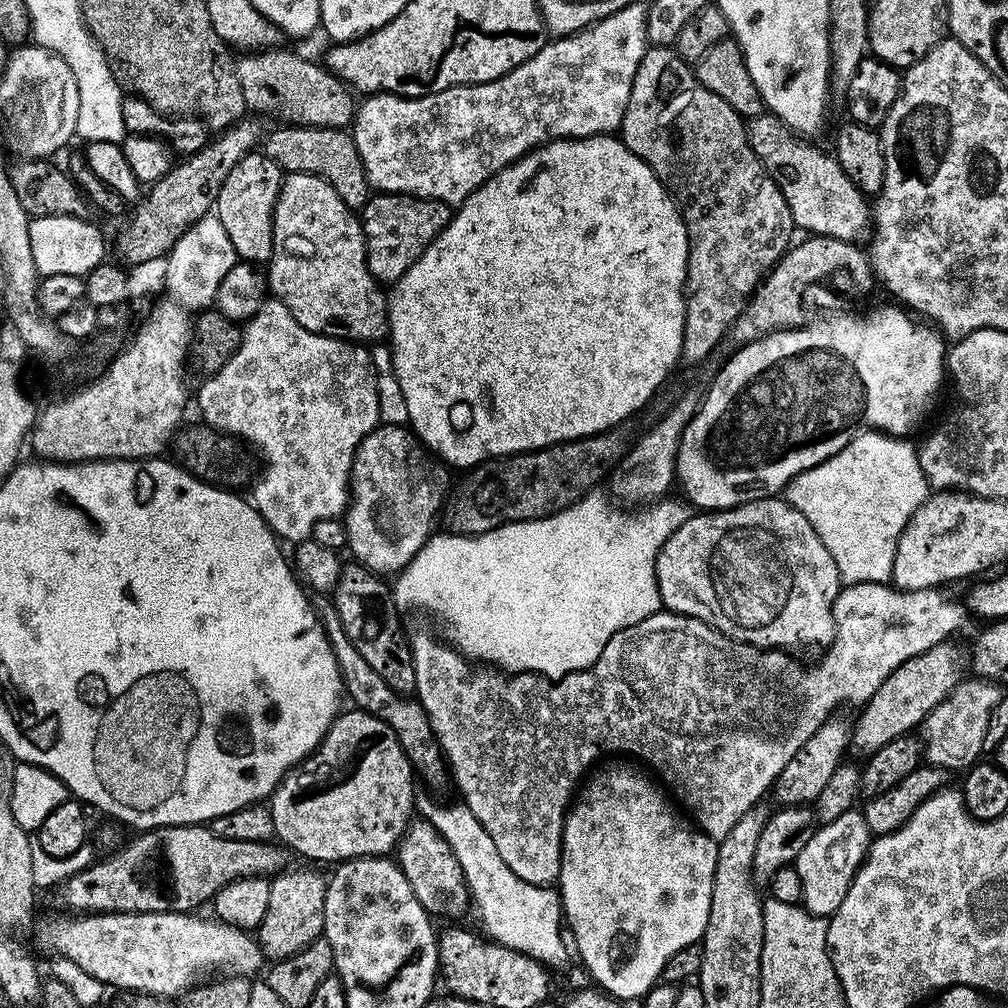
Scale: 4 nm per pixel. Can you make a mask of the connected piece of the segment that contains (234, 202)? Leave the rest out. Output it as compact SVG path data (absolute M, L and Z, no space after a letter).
M260 150L247 152L238 166L234 166L230 174L226 174L226 182L222 182L218 190L214 214L222 222L241 261L257 266L267 265L271 261L274 242L272 215L285 175L278 162L274 162Z

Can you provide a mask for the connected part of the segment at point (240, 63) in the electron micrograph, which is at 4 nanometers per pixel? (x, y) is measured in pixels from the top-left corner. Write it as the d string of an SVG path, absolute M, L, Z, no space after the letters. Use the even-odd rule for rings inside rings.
M284 46L244 54L235 61L238 82L242 86L245 109L277 116L277 121L301 128L347 129L354 119L353 89L327 68L287 52Z

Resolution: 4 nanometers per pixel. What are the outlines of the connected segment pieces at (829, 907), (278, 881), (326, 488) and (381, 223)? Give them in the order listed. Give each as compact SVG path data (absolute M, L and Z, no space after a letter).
M860 810L848 811L829 824L820 824L813 831L810 842L802 846L802 854L798 854L795 863L801 882L802 906L811 916L831 918L838 906L842 906L842 898L846 898L846 890L850 890L869 843L870 833Z
M295 866L289 867L283 872L276 873L270 880L270 906L266 906L266 918L262 918L258 929L258 943L261 952L264 954L265 961L275 962L282 958L290 958L290 954L298 954L298 950L302 950L306 946L310 946L310 942L321 939L324 935L324 907L326 906L326 890L328 889L328 880L326 876L323 876L320 872L315 872L315 867L304 866L308 868L295 868Z
M272 298L261 306L261 310L255 317L249 320L243 329L240 337L238 350L222 366L222 370L215 372L209 380L203 381L200 387L200 412L203 423L207 427L216 429L233 438L239 438L245 445L253 444L258 455L264 459L264 469L260 472L260 477L251 485L251 503L269 528L276 533L281 541L299 542L311 537L314 526L323 520L334 520L343 517L350 499L350 481L352 479L352 463L354 454L366 438L366 434L373 432L380 424L380 411L378 410L378 382L376 381L376 367L372 365L372 353L367 347L361 346L356 342L337 340L334 336L323 336L317 332L306 330L298 322L295 314L287 306L281 304L279 300Z
M382 192L369 195L359 213L364 228L366 258L370 274L381 285L394 286L422 258L426 246L442 234L444 227L452 220L453 205L417 196L404 196L400 192Z

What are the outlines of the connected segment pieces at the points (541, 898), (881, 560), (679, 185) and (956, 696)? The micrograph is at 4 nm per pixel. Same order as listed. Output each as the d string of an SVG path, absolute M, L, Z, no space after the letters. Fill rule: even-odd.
M417 795L414 800L419 815L434 825L446 838L452 853L464 871L474 908L480 911L480 920L484 923L483 931L493 941L504 944L508 948L517 948L535 960L543 960L545 965L564 964L570 956L570 948L560 941L560 924L562 928L562 905L560 893L555 887L527 884L502 862L502 854L498 854L494 842L490 842L490 834L470 814L470 810L461 803L435 804L428 796Z
M869 430L855 436L836 455L826 462L795 476L787 485L785 499L806 518L822 539L838 566L840 579L850 584L888 584L892 578L894 554L898 538L910 522L912 512L922 506L930 495L928 480L922 474L920 454L915 443L908 438L889 436Z
M649 47L648 51L645 52L642 62L634 74L634 82L630 86L630 102L626 102L626 114L620 123L618 136L634 155L642 158L642 162L646 162L646 166L650 166L650 170L654 170L654 174L668 189L669 196L676 201L680 215L684 218L686 234L688 235L688 286L686 289L688 305L686 306L686 322L682 330L680 359L685 365L687 363L700 364L723 340L726 340L726 337L731 333L734 322L744 313L744 307L748 305L748 301L752 299L756 289L760 287L762 278L776 267L781 256L788 251L793 243L794 225L790 206L786 206L786 198L782 198L782 190L778 190L774 178L770 178L770 174L764 169L762 162L754 154L754 150L750 150L745 117L736 113L734 106L722 102L722 98L718 98L718 94L714 94L714 90L706 90L706 86L702 86L702 82L698 82L689 61L683 60L676 52L675 47Z
M976 676L969 678L957 684L955 690L927 715L920 727L921 741L925 746L925 759L933 767L960 772L977 763L983 753L990 712L1003 700L1004 692L992 681Z

